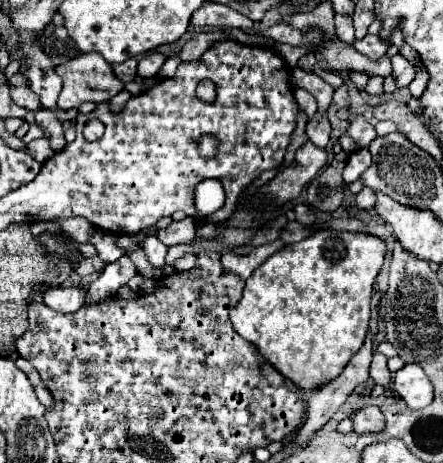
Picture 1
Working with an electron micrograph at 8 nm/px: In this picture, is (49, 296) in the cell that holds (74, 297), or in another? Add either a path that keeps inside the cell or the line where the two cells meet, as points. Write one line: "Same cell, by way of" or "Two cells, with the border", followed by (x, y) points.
Same cell, by way of (73, 303)

